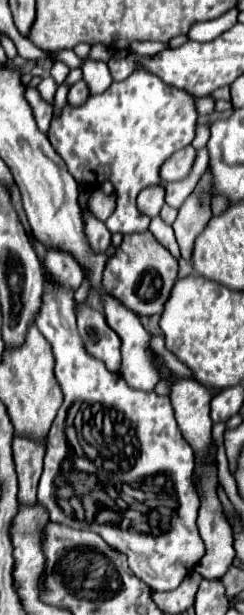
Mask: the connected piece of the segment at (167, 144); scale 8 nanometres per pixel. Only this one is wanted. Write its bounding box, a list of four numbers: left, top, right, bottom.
[48,70,196,234]

